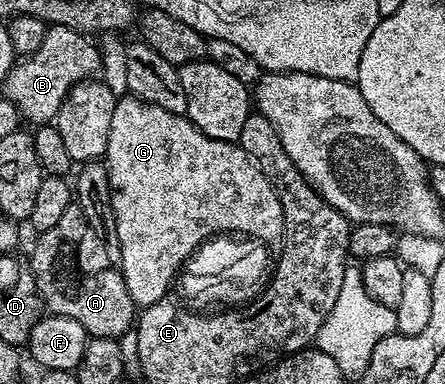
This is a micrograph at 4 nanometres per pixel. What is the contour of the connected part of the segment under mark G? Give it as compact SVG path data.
M125 96L116 103L114 116L110 116L106 165L120 245L118 269L137 307L159 302L169 293L169 274L187 263L192 246L205 234L225 227L252 230L265 238L279 233L280 206L273 197L274 188L252 155L235 142L206 136L184 114L158 108L139 96Z

